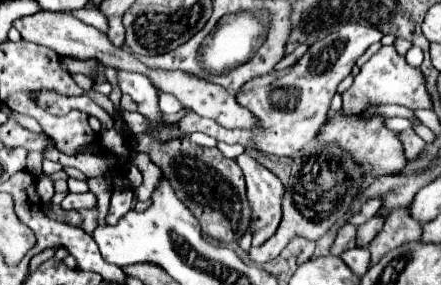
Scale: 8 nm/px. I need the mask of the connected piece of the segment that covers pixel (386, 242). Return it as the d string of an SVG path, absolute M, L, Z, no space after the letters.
M401 207L401 209L391 209L383 229L379 231L377 239L371 241L369 251L371 251L371 265L375 265L385 253L389 253L391 249L407 243L407 241L415 241L421 237L421 223L415 221L409 213L409 207Z

